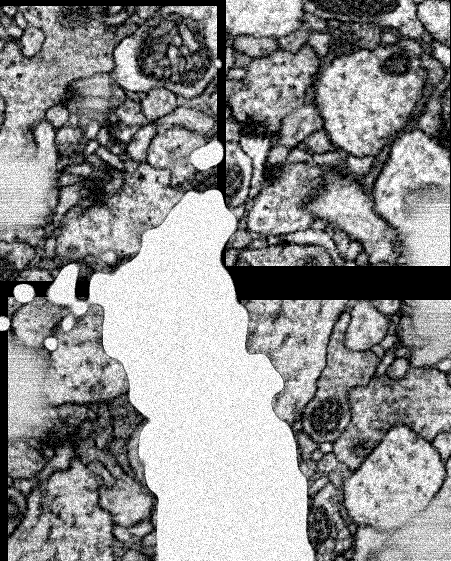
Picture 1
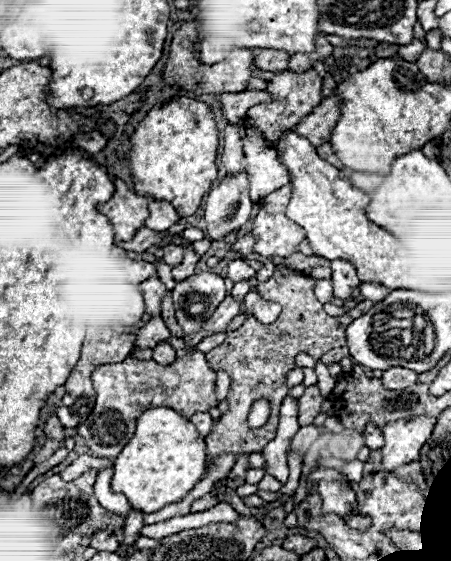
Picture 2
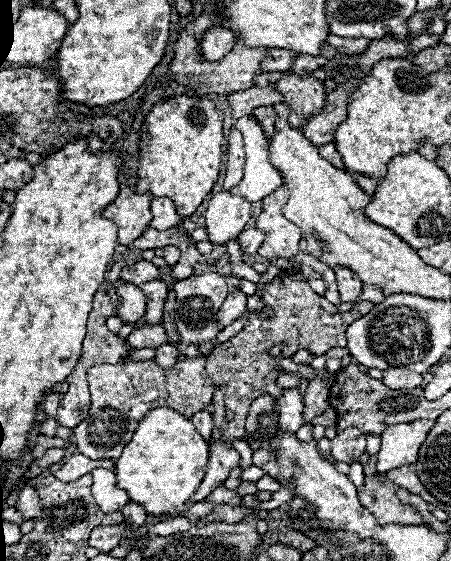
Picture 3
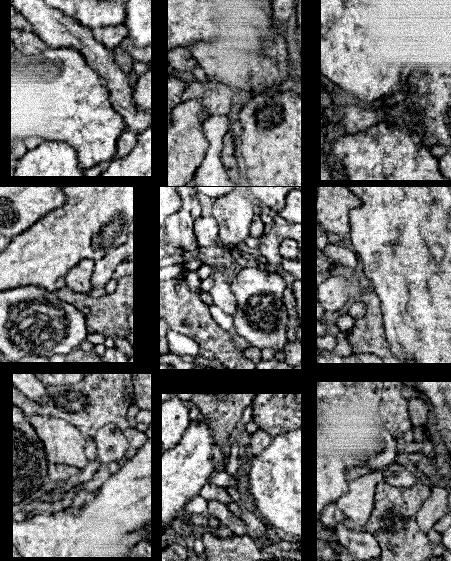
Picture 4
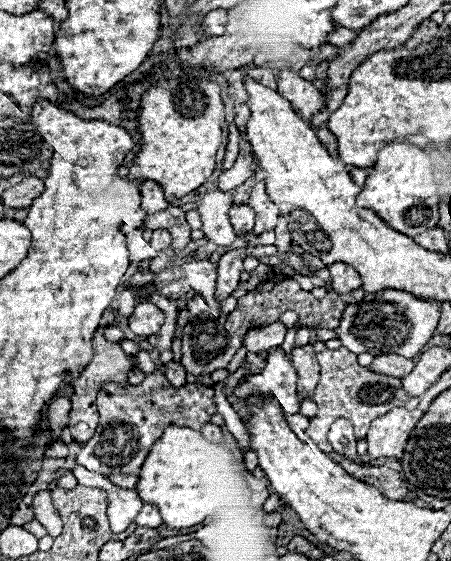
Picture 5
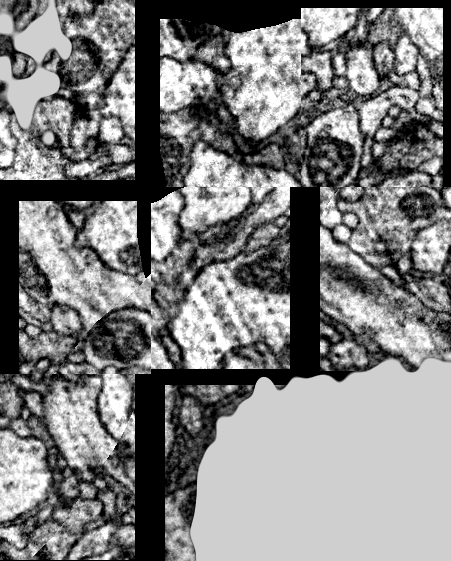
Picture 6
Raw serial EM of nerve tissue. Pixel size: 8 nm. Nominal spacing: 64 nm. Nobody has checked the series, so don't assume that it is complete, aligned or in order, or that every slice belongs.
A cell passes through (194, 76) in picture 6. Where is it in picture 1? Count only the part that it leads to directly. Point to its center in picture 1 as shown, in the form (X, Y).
(34, 325)

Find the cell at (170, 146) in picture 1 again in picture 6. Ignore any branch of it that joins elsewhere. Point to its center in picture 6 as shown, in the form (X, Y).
(431, 247)

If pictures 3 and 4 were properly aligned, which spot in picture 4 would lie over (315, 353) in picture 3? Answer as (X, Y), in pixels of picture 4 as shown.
(117, 341)

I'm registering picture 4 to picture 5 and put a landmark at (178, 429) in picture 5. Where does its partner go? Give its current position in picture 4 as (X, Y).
(295, 435)

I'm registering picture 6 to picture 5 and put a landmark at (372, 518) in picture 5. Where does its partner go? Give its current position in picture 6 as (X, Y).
(414, 329)

